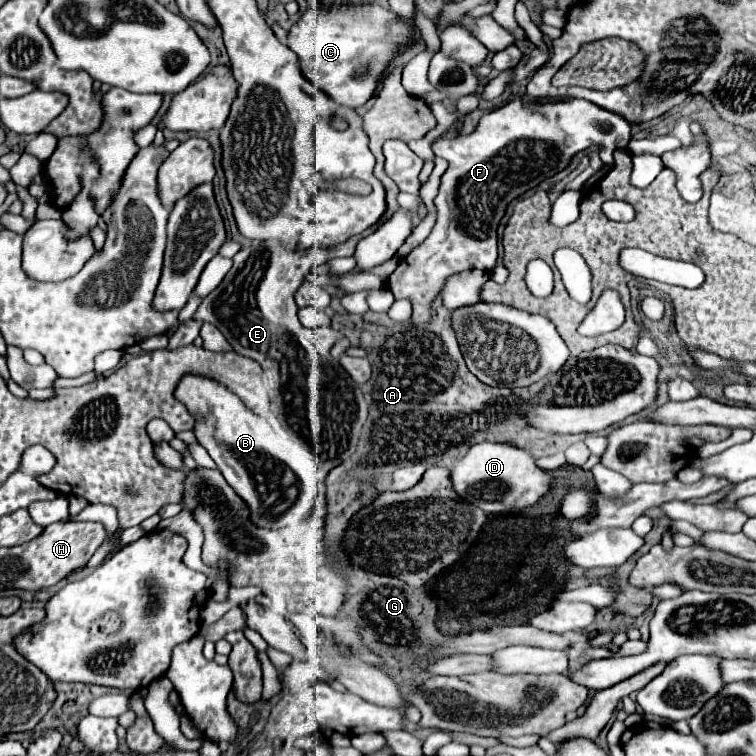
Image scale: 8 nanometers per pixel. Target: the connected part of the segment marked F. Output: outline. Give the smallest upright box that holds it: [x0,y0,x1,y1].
[388,98,630,322]

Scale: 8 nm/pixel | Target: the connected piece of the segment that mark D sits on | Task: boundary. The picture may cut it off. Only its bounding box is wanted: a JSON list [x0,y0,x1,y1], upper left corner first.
[450,442,550,514]

